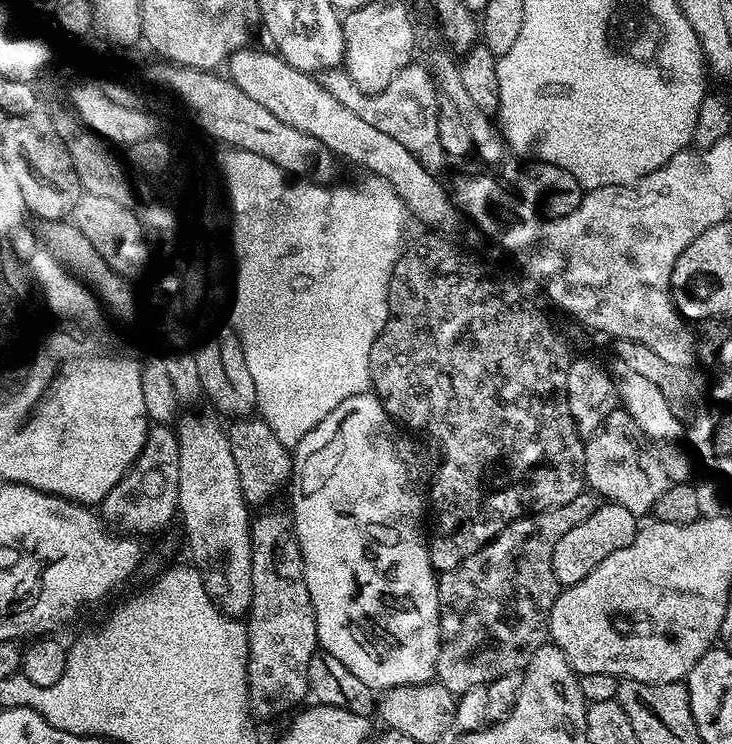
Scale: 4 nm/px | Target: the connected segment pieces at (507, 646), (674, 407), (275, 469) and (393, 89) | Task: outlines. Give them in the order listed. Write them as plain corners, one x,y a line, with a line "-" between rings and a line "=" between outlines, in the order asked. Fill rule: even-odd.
585,490
578,494
578,498
574,498
574,502
570,502
566,506
536,510
531,514
520,516
513,524
505,526
486,546
482,546
482,550
478,550
478,554
466,558
466,562
462,562
454,570
439,573
436,589
438,590
438,602
440,603
440,653
436,663
435,679
442,686
446,686
446,690
450,690
453,696
459,698
466,690
474,690
474,686
489,684
494,682
494,678
502,678
511,672
523,673
524,669
528,667
534,650
538,650
544,644
549,643
548,619
550,618
550,610
562,591
562,585
554,574
554,546
558,546
560,539
569,530
574,530
574,526
579,526
581,522
586,522
586,518
590,518
590,514
594,514
594,510
598,510
601,503
600,496
591,490
=
616,340
614,346
616,346
617,352
615,355
619,360
626,362
626,366
630,366
630,370
635,370
637,374
650,378
650,382
654,382
654,386
658,386
658,390
662,390
666,402
670,402
670,410
684,424
687,443
692,443
691,455
697,461
699,461
698,459
708,460
708,462
715,461
716,420
708,413
707,406
700,404
700,388
696,385
695,378
691,376
693,373
682,366
674,366
674,362
665,362
659,354
654,354
654,350
650,350
650,346
642,346
633,340
=
259,418
237,419
227,429
230,450
234,454
234,466
238,466
240,485
244,501
253,509
260,510
268,504
284,488
284,483
294,476
294,456
278,438
274,438
274,430
265,420
=
419,62
406,65
395,76
394,82
386,86
382,96
385,100
381,108
376,105
377,100
380,100
377,93
370,93
368,98
364,98
362,114
370,126
384,131
390,138
396,139
397,143
401,143
406,150
419,156
439,145
440,91
430,68
428,70

